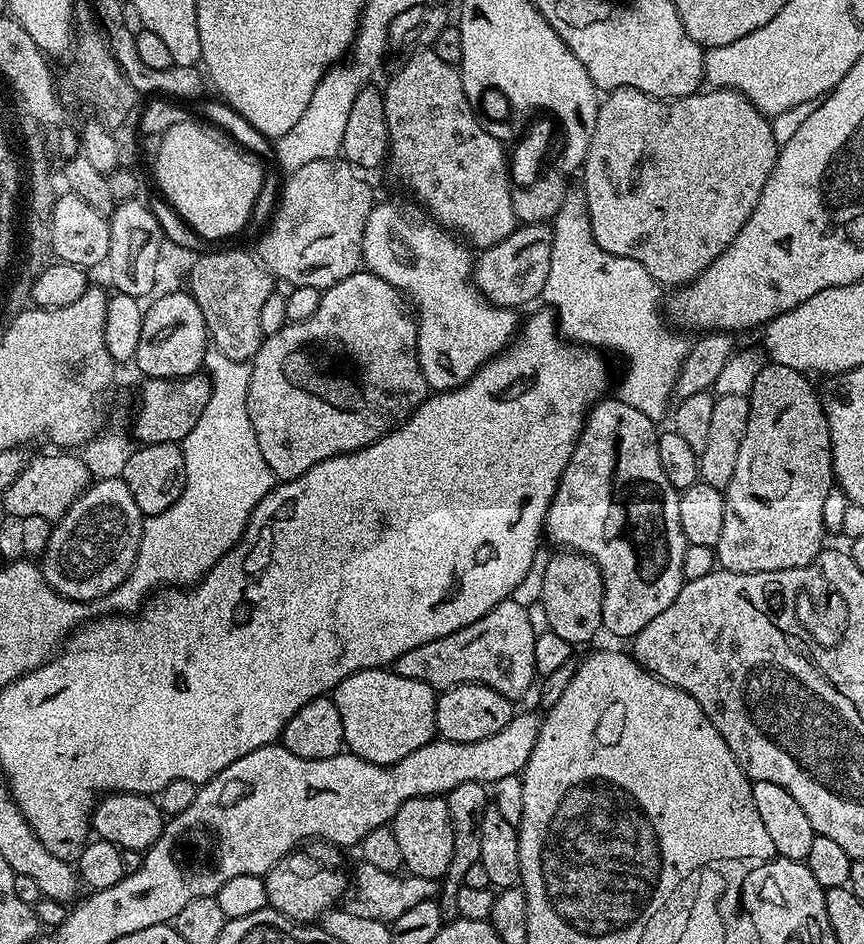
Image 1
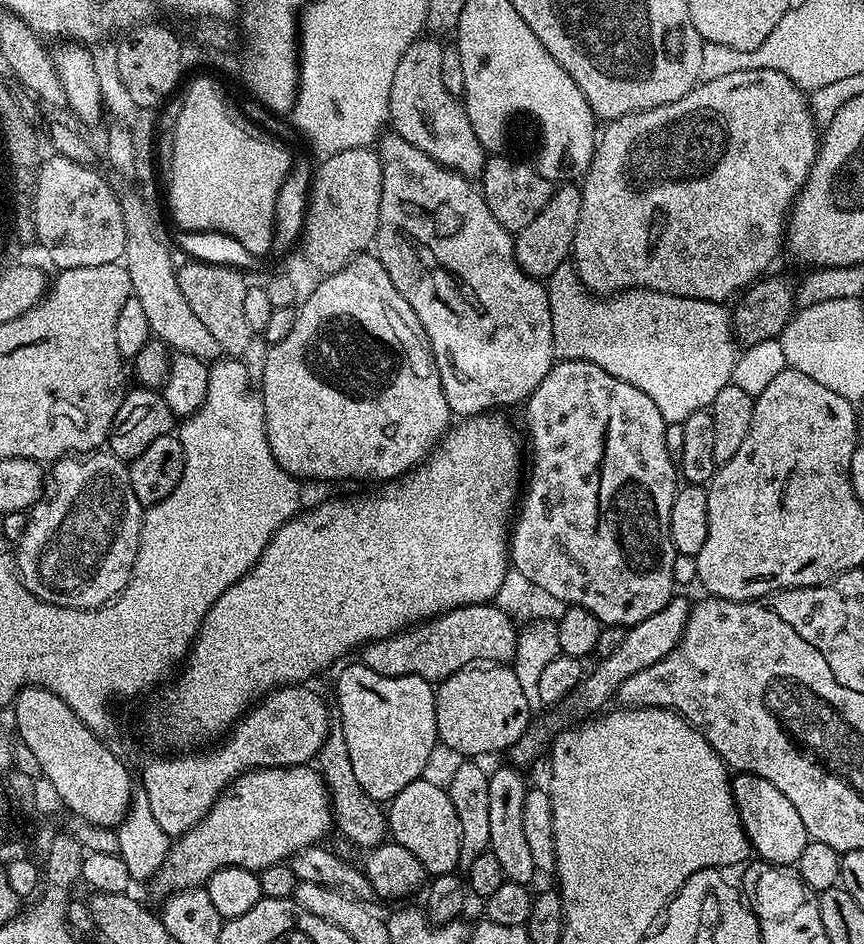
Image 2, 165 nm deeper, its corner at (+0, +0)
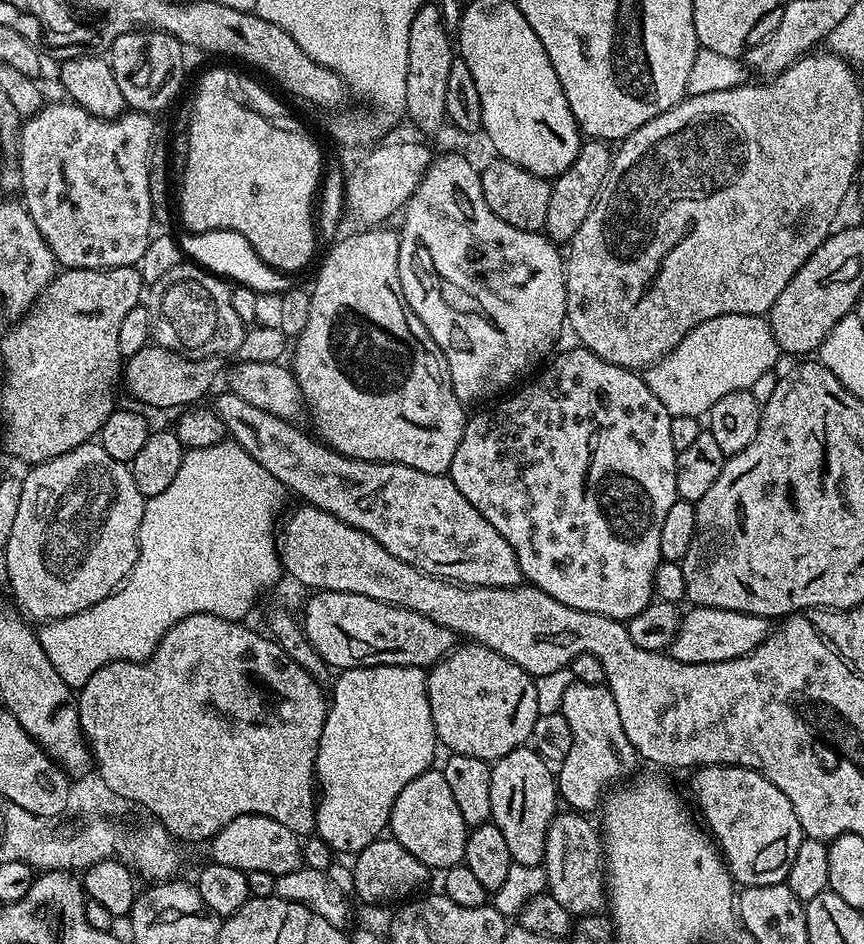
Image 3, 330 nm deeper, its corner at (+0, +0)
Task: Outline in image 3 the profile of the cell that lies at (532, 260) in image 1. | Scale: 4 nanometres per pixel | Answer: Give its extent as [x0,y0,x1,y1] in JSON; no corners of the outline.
[542,139,613,245]

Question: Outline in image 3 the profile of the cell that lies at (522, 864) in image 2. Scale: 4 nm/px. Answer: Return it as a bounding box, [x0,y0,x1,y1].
[490,746,558,866]

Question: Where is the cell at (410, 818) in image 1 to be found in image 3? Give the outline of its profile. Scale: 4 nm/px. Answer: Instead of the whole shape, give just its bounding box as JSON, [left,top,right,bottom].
[388,770,470,870]

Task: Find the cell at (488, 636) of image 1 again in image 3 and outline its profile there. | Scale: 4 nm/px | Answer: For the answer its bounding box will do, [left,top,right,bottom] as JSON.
[302,591,454,670]

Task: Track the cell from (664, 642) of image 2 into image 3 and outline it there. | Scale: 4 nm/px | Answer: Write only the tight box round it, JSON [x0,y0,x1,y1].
[670,606,770,664]

